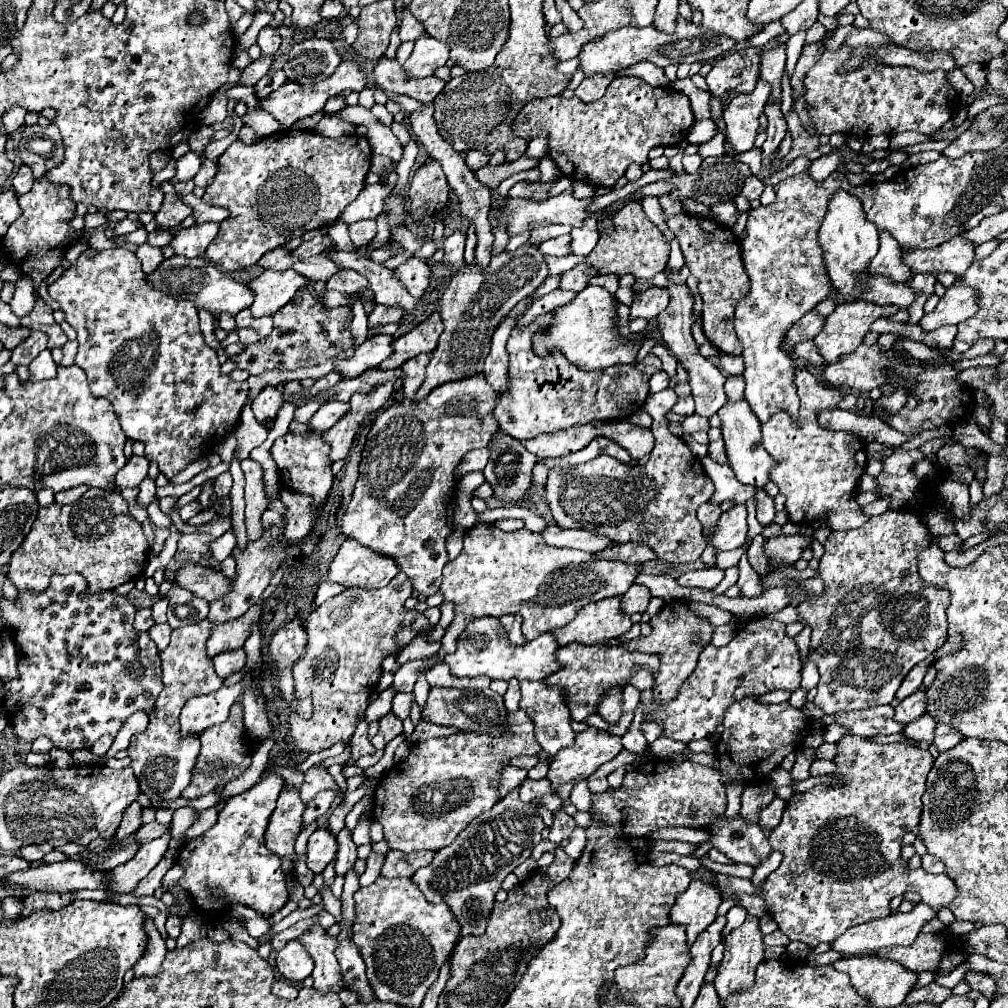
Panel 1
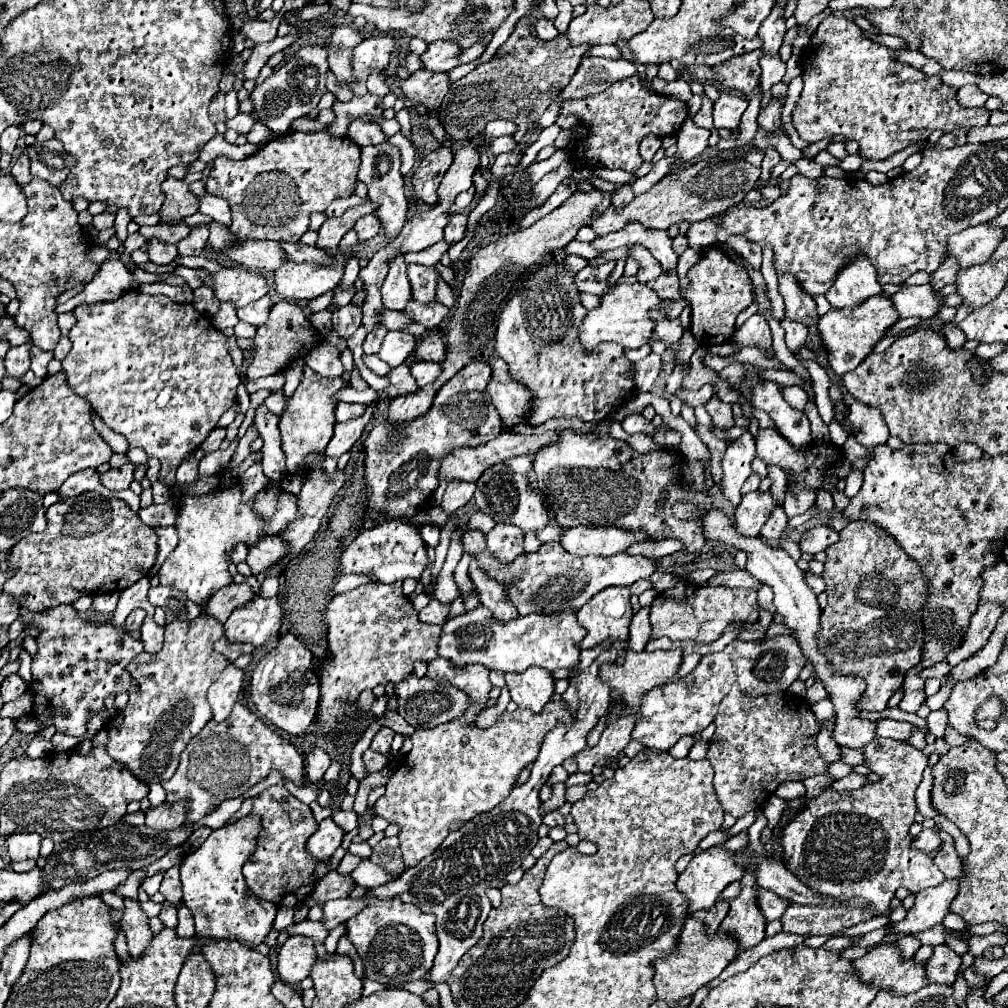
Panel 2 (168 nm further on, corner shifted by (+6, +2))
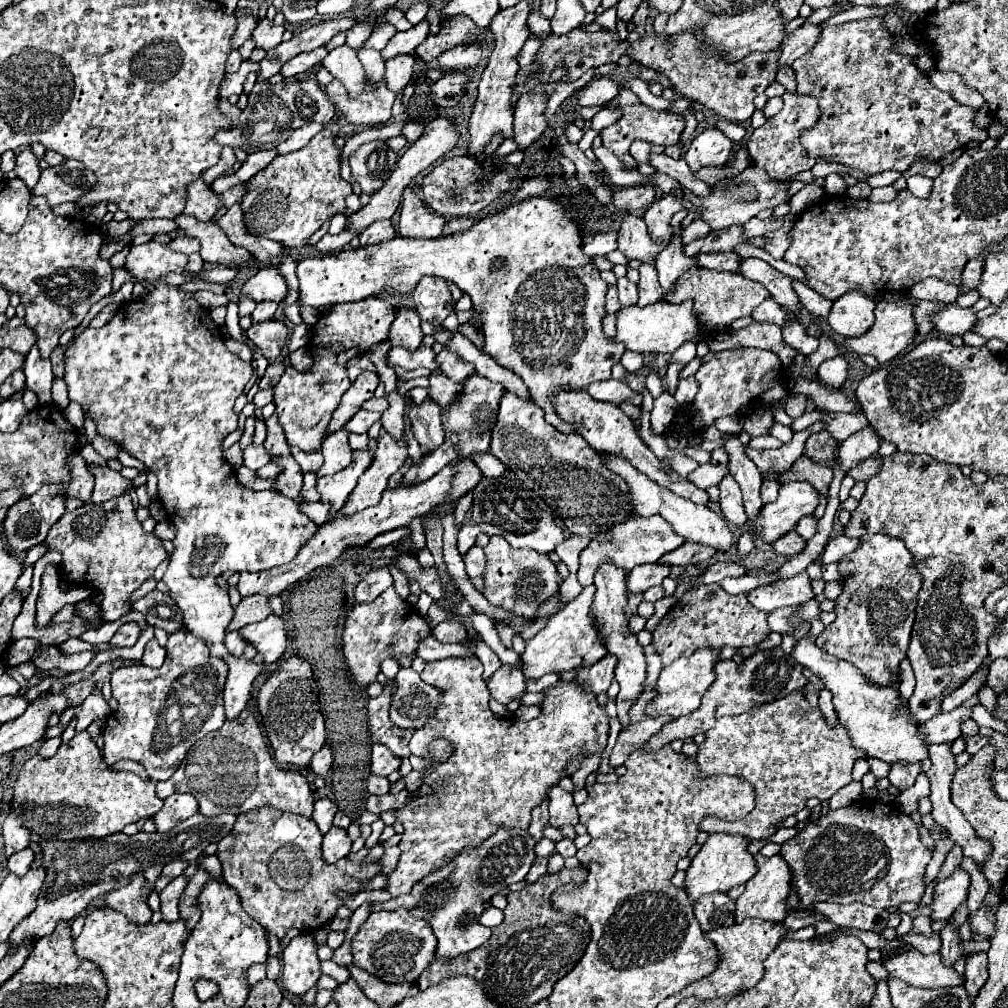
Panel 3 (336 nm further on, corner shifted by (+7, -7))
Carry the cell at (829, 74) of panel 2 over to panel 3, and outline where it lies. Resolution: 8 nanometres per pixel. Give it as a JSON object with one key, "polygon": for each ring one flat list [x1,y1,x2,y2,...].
{"polygon":[[884,15,880,17,868,17,868,19,860,19,860,21,852,21,852,23,842,23,842,25,836,25,836,27,826,27,820,35,820,41,808,51,804,53,800,59,796,59,792,63,792,69,796,73,796,91,802,93,802,95,810,95,818,101,818,107,822,111,822,117,818,121,818,125,812,129,812,131,804,131,800,141,806,149,806,153,814,159,828,159,828,161,834,161,834,163,840,163,840,165,848,165,848,167,856,167,868,175,876,175,876,173,882,173,882,171,888,171,888,169,894,169,894,171,900,171,904,173,906,169,910,169,910,165,914,161,940,161,944,155,952,153,954,149,958,147,964,147,968,145,970,141,986,141,986,131,984,129,978,129,974,127,974,115,976,115,976,109,970,109,970,107,964,107,960,103,956,103,948,93,942,93,938,91,932,83,930,83,930,77,920,71,914,63,912,57,908,55,900,55,898,51,891,49,893,42,893,35,882,25,882,19]]}

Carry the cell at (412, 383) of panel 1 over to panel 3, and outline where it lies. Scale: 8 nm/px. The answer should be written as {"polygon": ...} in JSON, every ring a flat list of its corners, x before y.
{"polygon":[[432,373,428,393,430,393,430,399,438,401,438,405,450,407,458,399,458,395,462,393,462,385,450,381,444,373,438,373,438,375]]}

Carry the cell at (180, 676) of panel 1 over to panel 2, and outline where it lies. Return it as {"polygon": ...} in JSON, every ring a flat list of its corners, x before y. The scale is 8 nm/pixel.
{"polygon":[[201,614,195,620,177,620,165,626,165,644,161,652,157,654,141,652,127,666,127,670,135,678,135,684,129,690,127,708,107,724,107,732,109,732,107,752,111,758,127,766,139,782,151,786,151,784,163,784,171,780,171,776,175,774,175,768,179,766,179,756,185,750,187,742,211,720,211,708,205,700,205,692,219,678,219,674,229,666,229,662,221,654,213,652,213,644,221,636,223,636,223,624,213,616]]}

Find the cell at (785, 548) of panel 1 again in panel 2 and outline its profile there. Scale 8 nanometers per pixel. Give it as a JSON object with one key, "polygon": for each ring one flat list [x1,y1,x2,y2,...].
{"polygon":[[815,526,807,532,803,532,801,536,801,542,799,542,799,548,801,552,807,552,807,554,817,554,821,550,825,550,827,546,835,544,839,540,839,534,827,526]]}

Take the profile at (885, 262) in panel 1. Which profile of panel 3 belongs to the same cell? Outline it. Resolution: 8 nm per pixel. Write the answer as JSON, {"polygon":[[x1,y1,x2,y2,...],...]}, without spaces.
{"polygon":[[924,279,910,289,910,297,928,299,928,301,944,301,954,303,958,297,958,287,942,283,938,279]]}

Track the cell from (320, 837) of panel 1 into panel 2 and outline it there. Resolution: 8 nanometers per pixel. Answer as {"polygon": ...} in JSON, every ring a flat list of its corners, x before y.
{"polygon":[[325,818,319,822,319,828,313,832,313,836,307,840,305,848,307,848,307,854,311,854,317,862,315,866,315,872,313,876,319,880,323,878,327,872,329,872,329,866,327,866,327,860,331,858,331,854,341,846,341,840,343,840,343,830,331,820,331,818]]}

